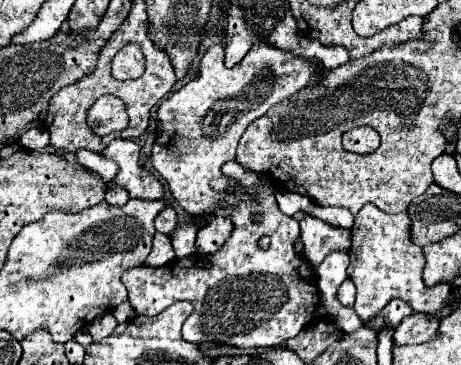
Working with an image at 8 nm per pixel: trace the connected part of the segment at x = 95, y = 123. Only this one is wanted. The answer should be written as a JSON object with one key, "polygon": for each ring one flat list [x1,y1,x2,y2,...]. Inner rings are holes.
{"polygon":[[113,95,100,97,88,111,87,123,95,134,111,134,123,130,129,117,123,101]]}

